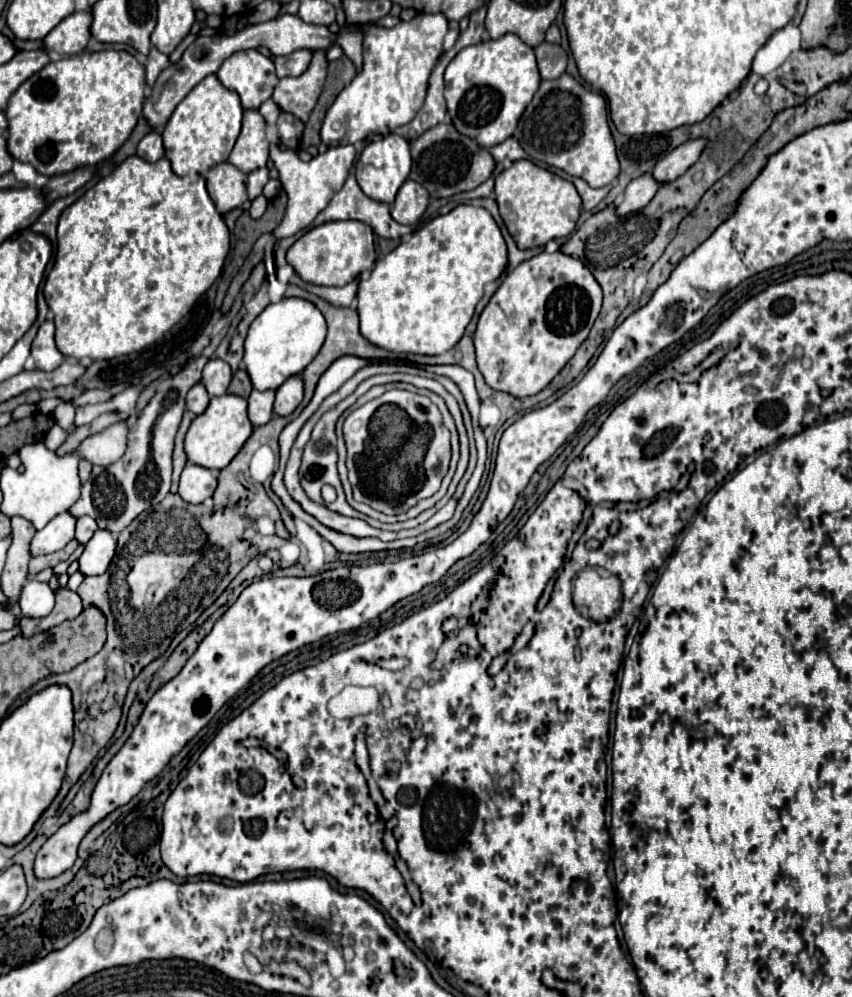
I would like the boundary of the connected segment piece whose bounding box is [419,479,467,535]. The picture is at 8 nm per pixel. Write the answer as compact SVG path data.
M461 479L461 483L459 483L459 487L457 487L457 491L455 491L455 495L449 499L449 503L443 507L443 509L439 509L427 523L423 523L423 525L419 525L419 535L421 533L425 533L425 531L429 531L429 529L435 529L437 525L441 525L441 523L445 523L445 521L449 521L451 517L453 517L453 513L455 513L455 507L457 507L457 501L461 499L461 495L463 495L463 491L465 491L465 479Z

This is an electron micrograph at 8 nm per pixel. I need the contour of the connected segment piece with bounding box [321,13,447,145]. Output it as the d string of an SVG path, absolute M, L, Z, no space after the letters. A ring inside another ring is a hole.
M423 13L413 21L401 21L391 29L375 23L345 23L343 29L363 33L363 73L371 77L355 77L329 107L321 127L321 139L327 145L345 145L375 133L391 133L415 117L425 99L429 73L443 49L447 19L441 13Z

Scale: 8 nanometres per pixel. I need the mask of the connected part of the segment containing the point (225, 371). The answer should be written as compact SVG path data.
M209 359L209 363L203 369L201 383L205 385L205 389L211 397L225 395L229 383L231 383L231 367L221 359Z

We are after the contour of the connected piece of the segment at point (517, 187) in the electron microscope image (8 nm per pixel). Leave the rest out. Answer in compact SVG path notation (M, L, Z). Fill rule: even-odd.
M529 159L515 161L509 169L495 179L495 199L499 203L501 217L521 249L541 247L549 239L567 237L575 231L581 215L581 197L575 185Z

